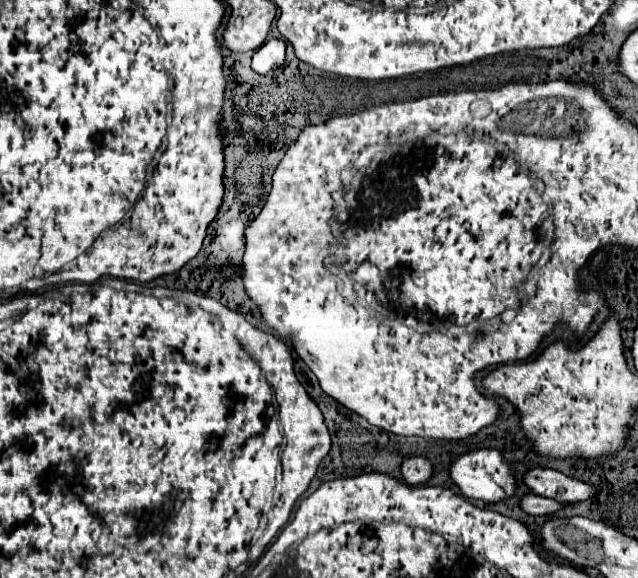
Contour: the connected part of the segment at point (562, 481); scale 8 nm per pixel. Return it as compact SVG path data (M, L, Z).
M534 467L534 469L524 473L522 481L532 493L556 499L560 503L586 501L594 495L592 485L588 485L584 481L578 481L578 479L572 479L572 477L566 477L564 473L552 471L552 469Z

